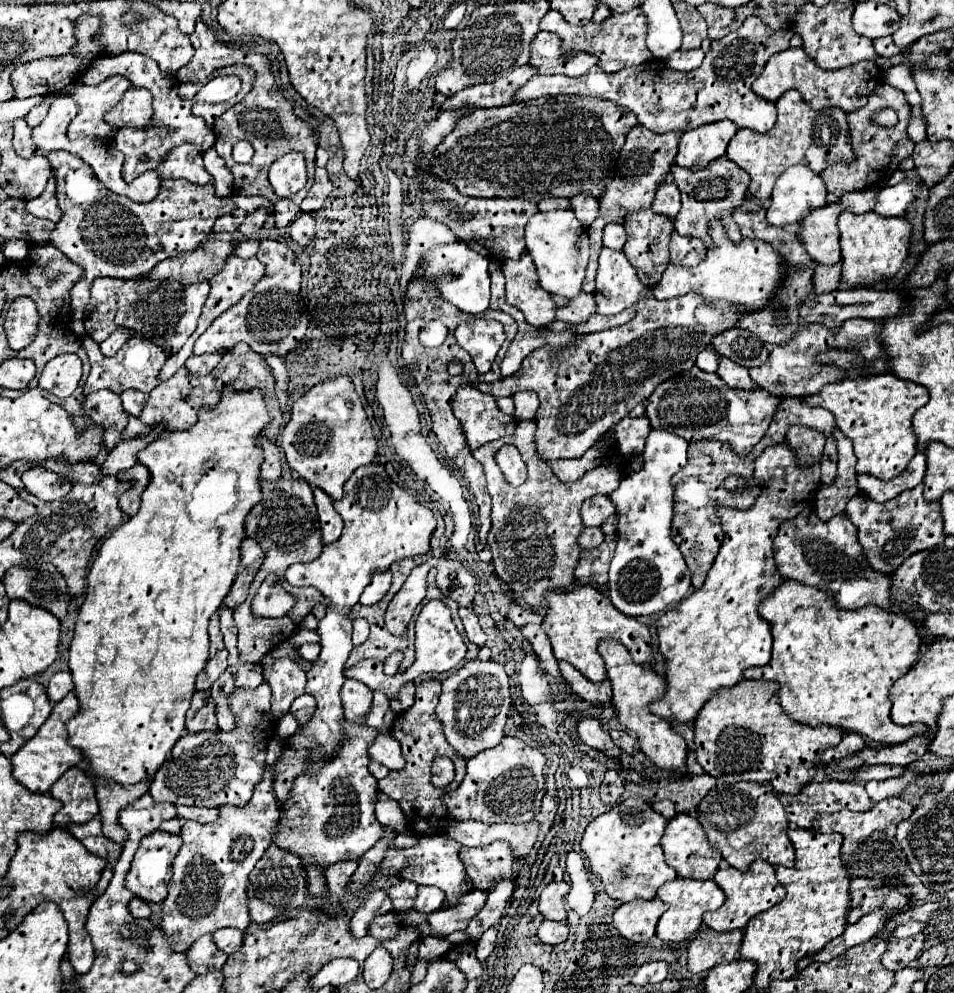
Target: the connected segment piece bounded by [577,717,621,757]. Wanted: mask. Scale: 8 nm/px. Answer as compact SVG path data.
M579 717L579 721L577 721L577 735L579 735L579 739L585 745L603 751L609 757L619 757L621 755L621 749L611 741L609 733L603 731L603 725L601 725L599 719Z

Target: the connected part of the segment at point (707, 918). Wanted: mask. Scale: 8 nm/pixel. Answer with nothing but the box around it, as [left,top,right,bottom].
[703,859,785,931]

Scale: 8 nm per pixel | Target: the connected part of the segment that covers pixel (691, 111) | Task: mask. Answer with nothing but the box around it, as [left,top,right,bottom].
[513,17,791,133]

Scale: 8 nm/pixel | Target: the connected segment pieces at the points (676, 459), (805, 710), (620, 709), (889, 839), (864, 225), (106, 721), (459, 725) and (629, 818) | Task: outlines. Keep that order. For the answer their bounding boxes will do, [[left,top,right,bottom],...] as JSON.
[[609,429,691,617],[743,581,927,745],[599,641,687,771],[813,797,913,879],[839,211,913,287],[67,389,271,785],[437,661,511,759],[581,797,677,903]]

